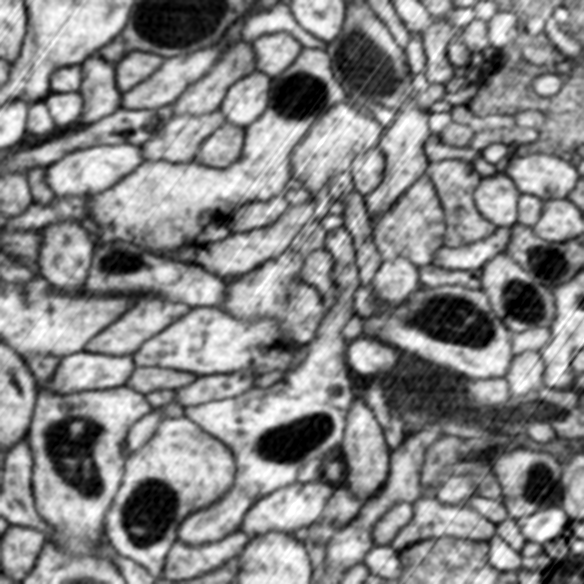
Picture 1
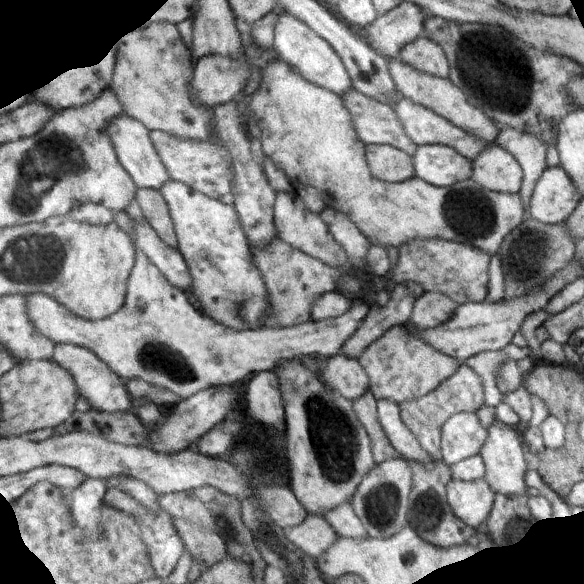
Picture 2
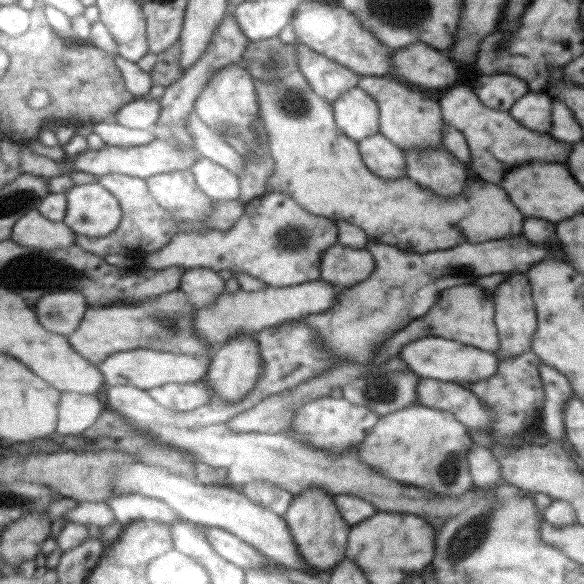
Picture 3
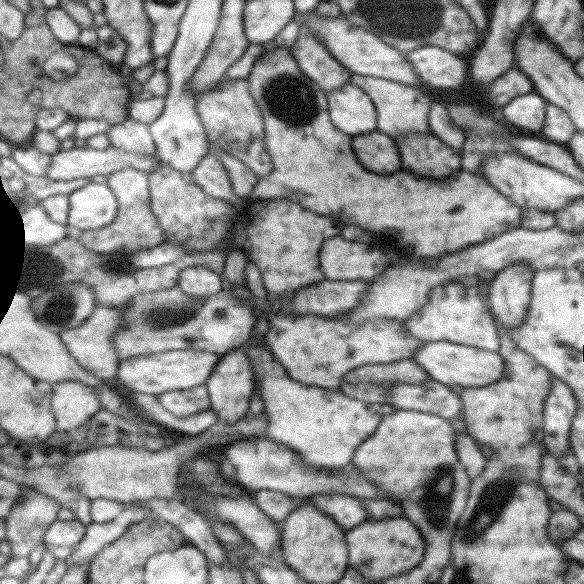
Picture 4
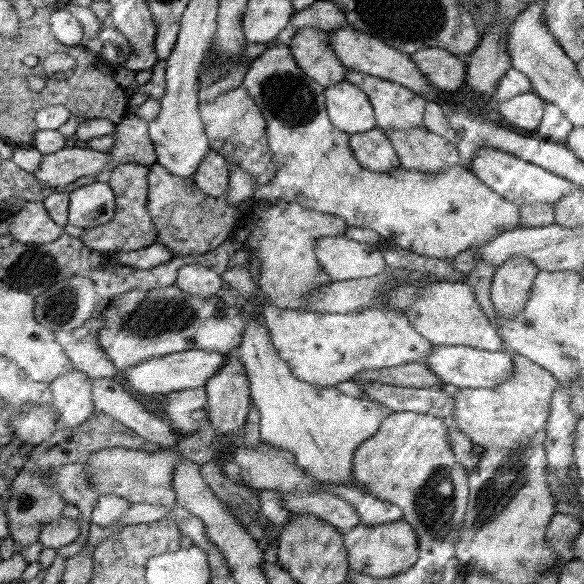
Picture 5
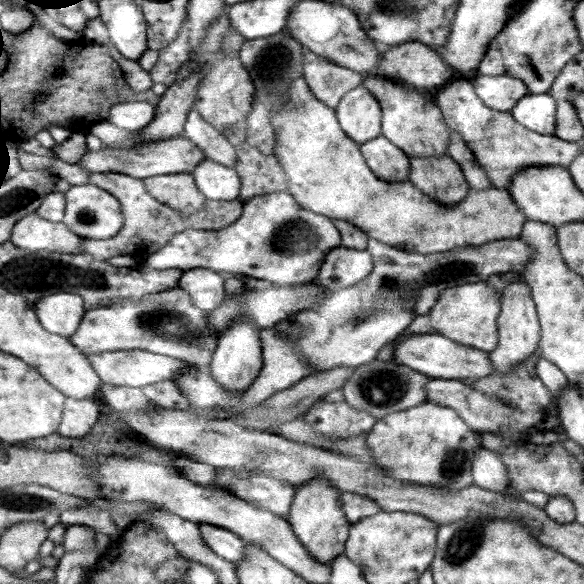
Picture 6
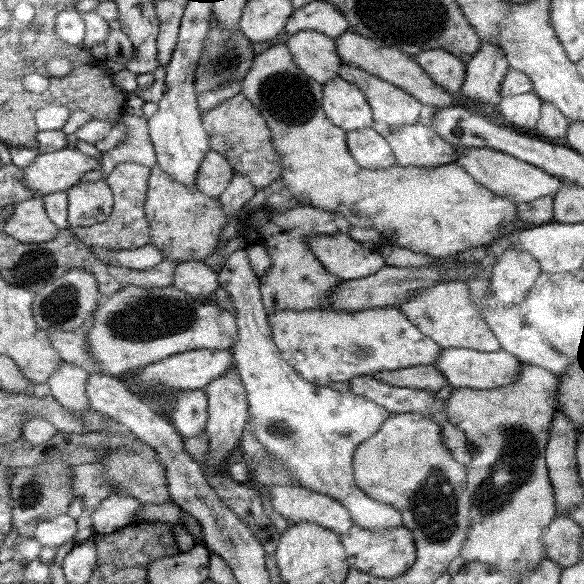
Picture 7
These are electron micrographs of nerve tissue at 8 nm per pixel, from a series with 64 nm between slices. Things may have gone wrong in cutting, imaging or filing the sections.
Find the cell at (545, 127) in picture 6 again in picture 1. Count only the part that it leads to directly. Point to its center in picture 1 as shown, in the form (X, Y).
(64, 108)

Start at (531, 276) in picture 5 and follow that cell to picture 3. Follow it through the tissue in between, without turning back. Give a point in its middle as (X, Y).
(517, 321)

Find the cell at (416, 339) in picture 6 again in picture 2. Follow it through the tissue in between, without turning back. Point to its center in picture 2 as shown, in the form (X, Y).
(130, 140)

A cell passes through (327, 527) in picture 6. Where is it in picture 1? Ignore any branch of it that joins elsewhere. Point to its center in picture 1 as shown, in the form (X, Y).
(273, 574)

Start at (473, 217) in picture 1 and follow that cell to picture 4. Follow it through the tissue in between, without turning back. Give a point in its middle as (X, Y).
(136, 230)

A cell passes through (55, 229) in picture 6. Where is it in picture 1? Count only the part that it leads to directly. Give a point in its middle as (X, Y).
(559, 221)

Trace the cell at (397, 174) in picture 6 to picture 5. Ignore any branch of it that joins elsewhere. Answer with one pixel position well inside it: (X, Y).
(373, 149)

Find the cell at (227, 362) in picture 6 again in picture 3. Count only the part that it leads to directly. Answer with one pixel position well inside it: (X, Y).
(233, 372)

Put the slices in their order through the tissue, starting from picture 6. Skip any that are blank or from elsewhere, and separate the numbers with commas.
6, 3, 4, 5, 7, 2, 1

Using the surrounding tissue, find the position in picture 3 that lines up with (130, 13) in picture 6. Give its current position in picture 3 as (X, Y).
(130, 13)

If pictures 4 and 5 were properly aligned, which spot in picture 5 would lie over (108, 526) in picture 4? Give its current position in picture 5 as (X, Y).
(108, 526)

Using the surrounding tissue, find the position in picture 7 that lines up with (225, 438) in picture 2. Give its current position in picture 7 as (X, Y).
(189, 415)

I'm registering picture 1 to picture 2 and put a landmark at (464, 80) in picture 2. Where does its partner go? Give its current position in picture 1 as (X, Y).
(175, 44)

